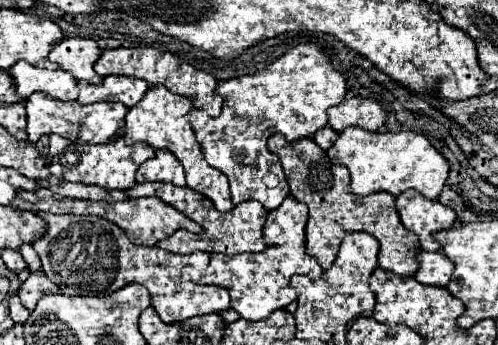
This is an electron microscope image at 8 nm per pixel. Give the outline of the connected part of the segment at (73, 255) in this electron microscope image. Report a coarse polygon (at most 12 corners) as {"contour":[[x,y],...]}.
{"contour":[[43,213],[33,243],[63,295],[147,287],[163,323],[229,309],[181,279],[207,253],[135,245],[111,221]]}

